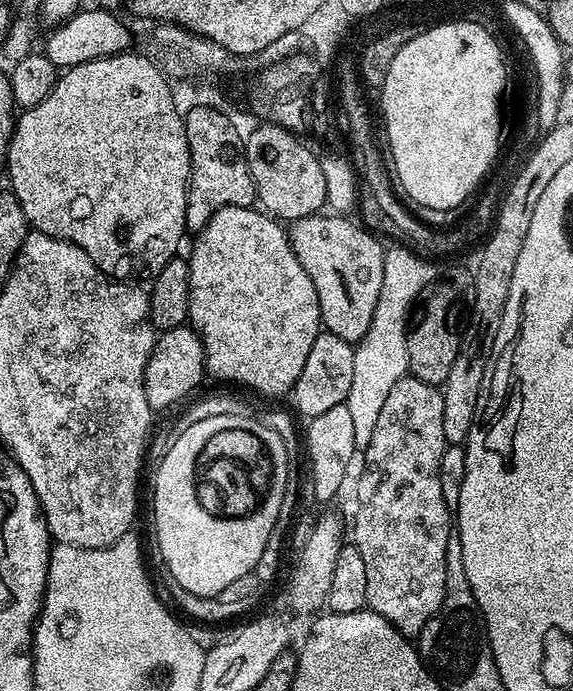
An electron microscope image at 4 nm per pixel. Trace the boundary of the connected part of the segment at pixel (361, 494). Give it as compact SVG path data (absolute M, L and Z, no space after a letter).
M411 374L394 382L382 406L382 414L378 414L378 426L374 426L374 434L362 452L364 473L356 492L360 509L356 512L356 525L350 528L351 539L366 565L367 607L409 638L419 637L426 622L444 605L446 594L446 554L448 539L454 535L454 516L446 498L442 498L438 475L438 462L442 462L446 447L442 434L443 397L437 385L422 382Z

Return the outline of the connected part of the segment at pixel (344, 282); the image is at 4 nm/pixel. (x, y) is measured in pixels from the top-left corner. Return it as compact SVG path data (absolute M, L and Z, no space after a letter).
M344 214L324 215L302 216L291 221L287 229L288 241L298 262L302 262L302 270L306 270L306 274L310 274L310 282L314 282L321 325L338 334L338 338L359 342L374 318L374 306L382 290L386 248L355 219L348 220L352 218Z

